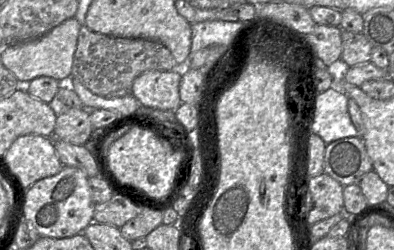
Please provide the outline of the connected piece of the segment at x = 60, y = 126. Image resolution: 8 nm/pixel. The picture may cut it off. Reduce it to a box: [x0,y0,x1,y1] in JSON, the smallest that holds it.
[53,109,93,145]

